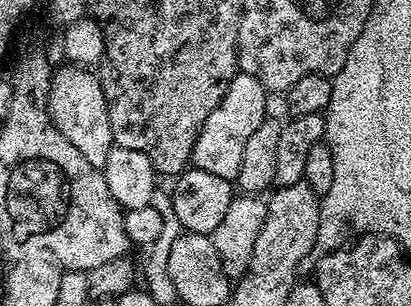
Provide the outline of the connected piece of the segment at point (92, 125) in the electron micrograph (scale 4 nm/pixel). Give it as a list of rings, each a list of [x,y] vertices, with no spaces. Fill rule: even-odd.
[[[64,66],[58,71],[56,68],[49,80],[49,116],[55,129],[59,129],[59,133],[63,133],[63,137],[67,137],[67,141],[71,141],[71,145],[75,145],[75,149],[79,149],[79,153],[83,153],[83,157],[87,157],[93,167],[104,168],[107,153],[111,153],[115,144],[100,78],[84,67]]]

